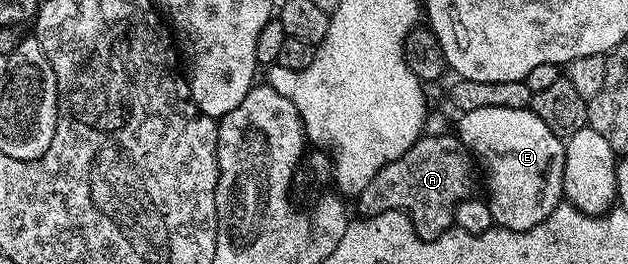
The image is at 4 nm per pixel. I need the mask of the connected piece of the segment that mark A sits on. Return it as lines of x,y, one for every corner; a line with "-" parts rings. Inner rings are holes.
423,135
401,159
390,161
357,194
360,214
375,217
390,209
405,215
415,234
423,241
435,241
455,224
455,208
472,196
477,165
458,136
429,137

